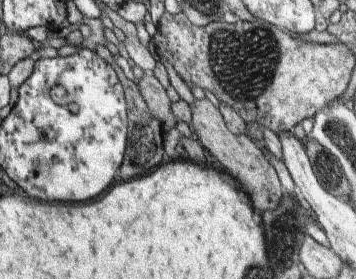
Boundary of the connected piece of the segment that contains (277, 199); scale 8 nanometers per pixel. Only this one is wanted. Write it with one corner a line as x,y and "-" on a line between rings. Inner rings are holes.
210,95
202,100
194,100
194,106
191,108
192,128
199,144
216,162
220,162
226,174
240,182
240,186
250,195
252,208
258,208
260,212
275,209
282,201
284,191
276,170
262,152
261,144
250,140
246,133
238,136
232,134
219,112
217,103

